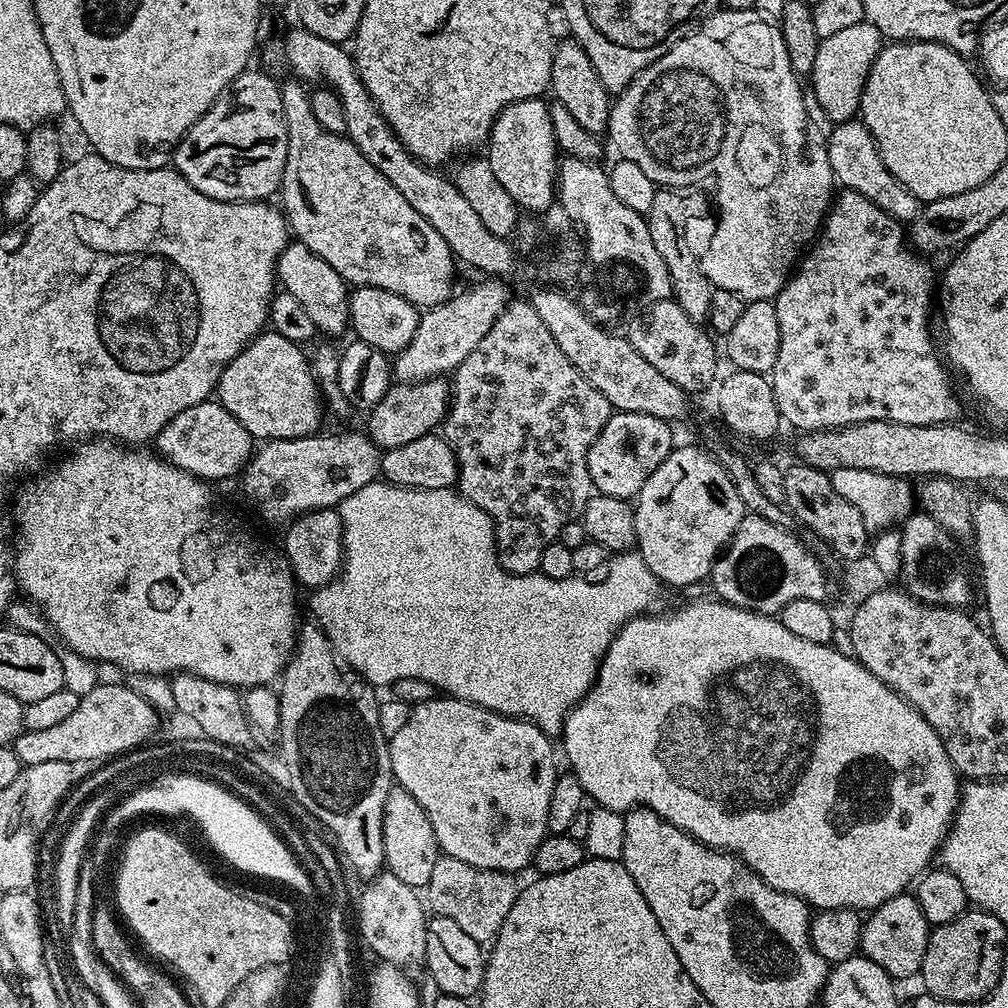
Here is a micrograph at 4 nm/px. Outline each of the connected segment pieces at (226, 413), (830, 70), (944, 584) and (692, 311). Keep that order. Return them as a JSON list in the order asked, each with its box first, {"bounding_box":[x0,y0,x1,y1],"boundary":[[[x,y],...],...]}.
[{"bounding_box":[154,398,254,482],"boundary":[[[209,398],[203,400],[198,406],[190,406],[182,410],[182,414],[173,418],[156,435],[154,448],[160,459],[167,460],[175,468],[180,468],[183,472],[189,472],[209,482],[217,482],[216,480],[228,480],[231,476],[239,477],[243,473],[254,455],[254,437],[248,433],[246,426],[242,426],[242,422],[238,422],[238,418],[234,418],[234,414],[230,414],[230,410],[226,410],[226,406],[220,404],[219,399]]]},{"bounding_box":[810,18,882,125],"boundary":[[[867,18],[860,20],[858,26],[837,30],[835,34],[830,34],[830,38],[821,40],[818,55],[814,57],[810,87],[833,125],[857,119],[862,102],[862,90],[866,86],[866,78],[874,66],[874,58],[878,58],[881,47],[882,37],[878,26],[874,26]]]},{"bounding_box":[898,510,972,609],"boundary":[[[923,510],[908,516],[899,531],[901,534],[901,568],[898,576],[900,580],[904,579],[903,591],[907,592],[912,599],[920,601],[921,604],[931,604],[938,608],[963,609],[968,606],[964,604],[972,600],[972,580],[968,577],[967,570],[964,569],[964,560],[959,552],[961,549],[956,541],[952,540],[950,534]]]},{"bounding_box":[646,190,712,323],"boundary":[[[658,190],[650,210],[646,214],[650,236],[670,272],[673,299],[682,306],[687,316],[696,323],[703,323],[708,316],[712,285],[698,266],[697,256],[690,250],[686,232],[695,206],[682,197],[684,195],[668,190]]]}]

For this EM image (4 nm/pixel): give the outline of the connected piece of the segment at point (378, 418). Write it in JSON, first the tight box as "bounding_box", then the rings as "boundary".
{"bounding_box":[367,379,450,450],"boundary":[[[447,379],[393,383],[382,402],[378,402],[378,406],[367,413],[367,434],[381,450],[406,446],[406,442],[414,442],[414,438],[422,438],[439,429],[444,423],[444,417],[448,415],[449,403],[450,384]]]}

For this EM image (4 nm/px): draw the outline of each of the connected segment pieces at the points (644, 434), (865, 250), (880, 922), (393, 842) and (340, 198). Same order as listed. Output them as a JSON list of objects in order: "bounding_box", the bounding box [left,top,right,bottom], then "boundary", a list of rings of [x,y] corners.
[{"bounding_box":[588,411,674,501],"boundary":[[[613,411],[602,434],[588,451],[588,469],[593,489],[601,496],[613,496],[631,501],[642,490],[646,478],[666,462],[674,447],[673,425],[662,418],[650,418],[650,414]]]},{"bounding_box":[770,190,960,434],"boundary":[[[844,190],[840,193],[833,199],[814,243],[807,249],[806,255],[799,261],[798,267],[788,277],[784,288],[777,294],[774,301],[778,314],[780,345],[770,379],[781,421],[785,425],[793,424],[794,427],[801,428],[799,431],[804,434],[822,432],[825,429],[844,428],[850,424],[871,420],[892,420],[894,423],[928,427],[932,424],[951,424],[959,421],[960,400],[956,397],[955,390],[952,389],[952,380],[948,377],[949,369],[946,367],[945,361],[938,355],[937,341],[936,344],[932,341],[931,324],[932,312],[934,316],[934,297],[938,292],[937,277],[936,280],[932,277],[932,268],[924,261],[927,259],[910,247],[903,223],[858,192]]]},{"bounding_box":[859,894,930,982],"boundary":[[[901,894],[882,902],[879,906],[871,909],[867,913],[860,929],[860,946],[859,951],[870,962],[878,962],[886,974],[890,974],[892,979],[897,982],[903,982],[917,975],[922,966],[922,958],[926,958],[926,946],[928,945],[928,934],[930,925],[926,914],[922,914],[922,906],[918,906],[915,895]]]},{"bounding_box":[382,786,442,889],"boundary":[[[394,786],[386,794],[382,818],[382,850],[387,871],[392,872],[394,878],[406,882],[406,886],[411,888],[427,889],[434,862],[438,862],[442,853],[434,838],[434,826],[430,826],[430,818],[426,818],[426,810],[418,806],[418,798],[414,798],[414,794],[399,786]]]},{"bounding_box":[278,78,458,310],"boundary":[[[295,78],[280,84],[288,149],[278,196],[284,199],[282,211],[291,235],[314,250],[318,258],[326,258],[349,285],[390,290],[390,294],[406,298],[406,302],[420,310],[438,307],[453,295],[452,275],[458,269],[458,261],[450,246],[446,246],[446,238],[442,238],[442,234],[438,234],[438,230],[434,230],[434,226],[430,226],[430,222],[398,194],[398,190],[394,190],[390,178],[376,169],[347,135],[318,126],[309,89],[304,88],[307,87]]]}]

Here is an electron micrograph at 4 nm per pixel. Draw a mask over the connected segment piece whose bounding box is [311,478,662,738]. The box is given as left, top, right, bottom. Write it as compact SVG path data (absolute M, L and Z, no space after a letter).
M377 478L377 479L375 479L375 480L371 480L371 481L370 481L370 483L368 483L368 484L367 484L367 485L366 485L366 486L362 486L362 490L354 490L354 494L350 494L350 498L346 498L346 499L345 499L345 500L343 500L343 502L342 502L342 503L341 503L341 504L340 504L340 505L339 505L339 506L338 506L338 511L339 511L339 514L340 514L340 519L341 519L341 520L342 520L342 521L343 521L343 524L344 524L344 535L343 535L343 537L342 537L342 563L341 563L341 566L340 566L340 570L339 570L339 572L337 572L337 574L336 574L336 577L335 577L335 578L333 578L333 580L331 580L331 581L330 581L330 583L328 583L328 584L323 584L323 585L322 585L322 587L320 587L320 588L318 588L318 589L315 589L315 591L313 591L313 592L312 592L312 593L311 593L311 596L312 596L312 616L311 616L311 619L312 619L312 620L313 620L313 621L314 621L314 623L316 623L316 625L318 625L318 626L319 626L319 628L321 628L321 629L322 629L322 631L323 631L323 632L324 632L324 633L325 633L325 634L326 634L326 638L330 638L330 642L331 642L331 643L332 643L332 645L333 645L333 646L334 646L334 650L335 650L335 651L336 651L336 652L337 652L337 654L338 654L338 655L339 655L339 656L341 656L341 658L342 658L342 659L343 659L343 660L344 660L344 661L346 661L346 662L347 662L347 664L349 664L349 666L351 666L351 668L353 668L353 669L354 669L354 670L355 670L355 671L356 671L356 672L357 672L357 673L358 673L358 675L359 675L359 676L361 676L361 677L362 677L362 679L363 679L363 680L367 680L367 681L368 681L368 683L369 683L369 684L371 684L371 685L373 685L373 686L381 686L381 685L380 685L380 684L384 684L384 686L390 686L390 685L391 685L391 684L393 684L393 683L394 683L394 682L398 682L398 681L399 681L399 680L401 680L401 679L402 679L402 678L422 678L422 682L430 682L430 683L431 683L431 684L433 684L433 686L435 686L435 687L436 687L436 688L437 688L437 689L438 689L438 690L439 690L439 691L440 691L440 692L441 692L441 693L444 693L444 694L447 694L447 695L448 695L448 696L449 696L449 697L452 697L452 698L455 698L455 699L458 699L458 700L469 700L469 701L470 701L470 703L471 703L471 704L477 704L477 705L478 705L478 707L480 707L480 708L489 708L489 709L490 709L490 710L491 710L491 711L492 711L492 712L497 712L497 713L498 713L498 714L502 714L502 715L503 715L503 716L514 716L514 717L516 717L516 719L518 719L518 720L529 720L529 721L530 721L530 723L531 723L531 724L533 724L533 725L534 725L534 726L538 726L538 730L542 730L542 731L543 731L543 732L545 732L545 733L546 733L546 734L547 734L547 735L548 735L548 736L549 736L549 738L556 738L556 737L559 737L559 736L560 736L560 735L561 735L561 733L563 733L563 730L564 730L564 719L565 719L565 718L566 718L566 717L567 717L567 716L568 716L568 713L569 713L569 712L571 712L571 711L572 711L572 709L573 709L573 708L575 708L575 707L576 707L576 705L577 705L577 704L579 704L579 703L580 703L580 699L582 699L582 697L584 697L584 696L586 696L586 695L587 695L587 694L588 694L588 691L589 691L589 690L590 690L590 689L591 689L591 688L592 688L592 683L593 683L593 682L595 682L595 681L596 681L596 675L597 675L597 674L598 674L598 670L599 670L599 669L600 669L600 663L601 663L601 662L602 662L602 658L603 658L603 657L604 657L604 655L605 655L605 654L606 654L606 650L607 650L607 649L608 649L608 647L609 647L609 646L610 646L610 642L611 642L611 641L612 641L612 639L614 639L614 637L616 637L616 635L618 635L618 633L619 633L619 632L620 632L620 629L621 629L621 628L623 628L623 627L624 627L624 625L625 625L625 624L627 624L627 623L628 623L628 621L629 621L629 620L631 620L631 619L633 619L633 617L635 617L635 616L636 616L636 615L637 615L637 614L644 614L644 613L647 613L647 612L648 612L648 611L649 611L649 609L651 609L651 608L648 608L648 607L650 607L650 606L651 606L651 604L652 604L652 603L654 603L654 602L655 602L655 600L656 600L656 595L658 595L658 594L659 594L659 592L660 592L660 591L662 591L662 585L661 585L661 582L660 582L660 579L658 579L658 577L656 577L656 576L655 576L655 574L653 574L653 573L652 573L652 571L651 571L651 570L650 570L650 566L646 566L646 558L642 558L642 554L641 554L641 553L640 553L640 552L639 552L639 551L638 551L638 550L629 550L629 551L626 551L626 552L622 552L622 553L619 553L619 554L616 554L616 555L613 555L613 556L612 556L612 557L611 557L611 559L609 559L609 561L608 561L608 563L607 563L607 565L606 565L606 573L607 573L607 572L608 572L608 576L604 576L604 575L601 575L601 576L600 576L600 577L599 577L599 578L596 578L596 579L600 579L600 578L601 578L601 580L596 580L596 581L594 581L594 582L593 582L593 584L591 584L591 582L590 582L590 581L588 581L588 580L591 580L591 579L588 579L588 578L581 578L581 577L580 577L580 576L579 576L579 575L576 575L576 574L573 574L573 575L571 575L571 576L567 576L567 577L566 577L566 578L550 578L550 577L549 577L549 576L544 576L544 575L543 575L543 574L542 574L542 573L541 573L541 572L539 572L539 570L537 570L537 571L535 571L535 572L531 572L531 573L530 573L530 574L510 574L510 573L509 573L509 572L508 572L508 571L506 571L506 570L505 570L505 569L504 569L504 568L503 568L503 567L502 567L502 566L501 566L501 564L500 564L500 563L499 563L499 562L498 562L498 558L497 558L497 557L496 557L496 530L495 530L495 528L493 528L493 527L492 527L492 519L490 519L490 518L489 518L489 517L488 517L488 515L487 515L487 514L485 514L485 513L484 513L484 512L483 512L483 511L482 511L482 509L481 509L481 508L479 508L479 507L478 507L478 506L474 506L474 502L470 502L470 501L469 501L469 500L468 500L468 499L467 499L467 498L465 498L465 496L462 496L462 495L460 495L460 493L459 493L459 491L456 491L456 490L453 490L453 489L452 489L452 488L439 488L439 489L438 489L438 490L426 490L426 489L425 489L425 488L403 488L403 487L402 487L402 486L398 486L398 485L397 485L397 484L390 484L390 483L388 483L388 481L387 481L387 480L385 480L385 479L383 479L383 478Z

